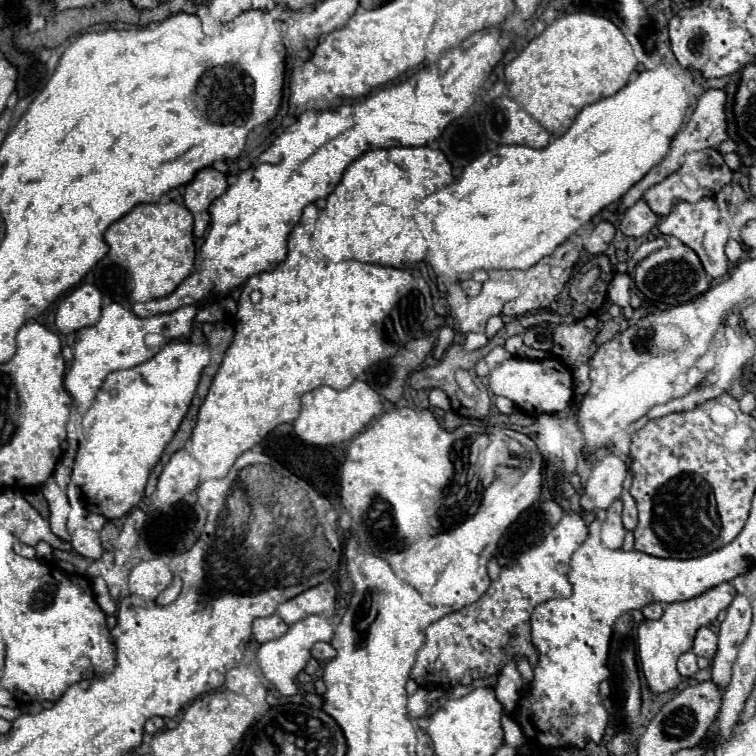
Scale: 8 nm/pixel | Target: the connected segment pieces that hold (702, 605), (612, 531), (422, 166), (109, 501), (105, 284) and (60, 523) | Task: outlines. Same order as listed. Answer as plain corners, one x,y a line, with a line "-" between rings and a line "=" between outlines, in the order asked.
723,582
719,586
709,588
707,592
685,600
685,602
673,602
665,604
665,612
659,620
643,620
637,636
639,636
639,660
642,671
645,672
646,683
653,692
667,692
675,688
681,680
681,676
675,670
677,658
691,650
693,646
693,636
701,626
709,626
721,610
725,610
733,598
737,596
737,590
733,584
=
617,498
609,510
607,510
607,518
601,524
601,540
607,548
611,550
619,550
623,544
623,536
625,536
625,528
621,524
621,512
623,512
623,502
=
429,146
369,150
349,164
341,182
327,198
325,212
319,214
311,234
311,246
331,262
353,258
404,269
425,262
432,237
421,234
413,214
425,196
445,188
445,184
453,184
453,180
453,168
441,150
=
167,342
151,360
137,364
135,368
129,370
115,370
103,382
93,406
83,416
85,440
81,442
75,458
73,482
83,490
85,500
95,504
97,510
105,514
109,520
121,518
143,498
147,478
153,466
159,462
163,448
174,437
187,414
197,384
201,380
201,372
209,364
209,360
211,360
211,352
207,344
=
177,202
137,204
107,228
105,240
109,254
93,268
95,284
105,296
125,308
169,296
191,274
195,264
193,214
=
49,476
45,480
45,484
41,486
47,502
49,502
49,508
51,508
51,530
55,536
59,536
61,540
65,542
71,542
71,536
67,532
67,514
69,514
69,500
67,500
67,494
57,486
55,478

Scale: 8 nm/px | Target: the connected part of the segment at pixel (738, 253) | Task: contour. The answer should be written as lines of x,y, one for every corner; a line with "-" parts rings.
729,240
727,246
725,246
725,254
727,254
729,262
735,264
743,256
743,248
741,248
741,244
737,240

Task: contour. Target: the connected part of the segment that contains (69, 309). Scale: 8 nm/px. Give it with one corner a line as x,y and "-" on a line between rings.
93,284
75,286
57,308
55,325
61,334
76,332
97,324
101,318
103,296

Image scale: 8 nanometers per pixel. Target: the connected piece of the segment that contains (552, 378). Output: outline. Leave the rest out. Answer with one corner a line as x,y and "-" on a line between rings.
509,358
489,374
489,388
495,396
509,398
517,408
531,416
563,412
573,396
573,376
565,364
557,364
553,358
523,360

